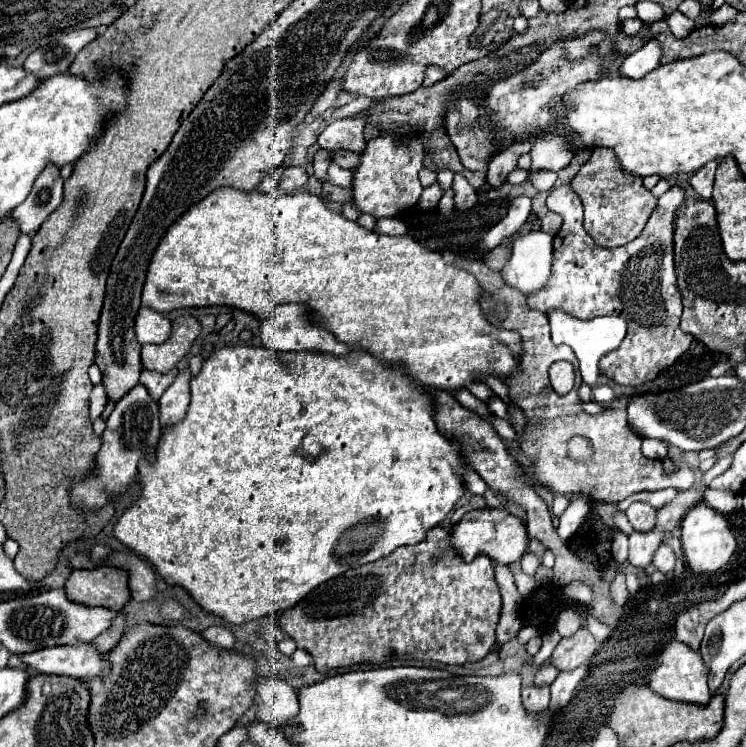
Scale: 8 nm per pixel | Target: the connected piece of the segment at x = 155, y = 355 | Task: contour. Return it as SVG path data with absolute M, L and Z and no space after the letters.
M194 316L176 318L172 322L172 334L168 342L142 346L142 368L168 374L182 360L198 334L200 324Z

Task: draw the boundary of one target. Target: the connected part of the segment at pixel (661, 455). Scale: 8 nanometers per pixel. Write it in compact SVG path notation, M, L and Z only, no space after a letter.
M644 440L642 442L642 454L650 460L664 460L668 458L668 444L664 444L662 440Z

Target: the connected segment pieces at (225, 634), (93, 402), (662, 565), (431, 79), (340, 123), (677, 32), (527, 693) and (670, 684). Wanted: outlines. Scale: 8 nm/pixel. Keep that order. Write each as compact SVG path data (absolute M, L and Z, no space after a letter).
M210 626L210 628L206 628L204 632L202 632L202 636L208 640L208 642L212 642L212 644L216 644L216 646L222 646L222 648L234 648L234 634L228 630L228 628L222 628L222 626Z
M102 384L94 386L94 390L90 392L90 402L88 404L90 404L90 420L96 420L106 406L106 392L104 392Z
M662 544L662 546L658 548L658 552L654 554L652 564L654 564L662 574L672 572L672 570L674 570L674 552L672 552L672 548L666 546L666 544Z
M429 66L424 74L423 86L431 87L436 82L444 79L447 76L446 72L438 66Z
M360 116L336 120L318 136L318 146L322 150L350 150L358 154L366 142L362 136L362 128L364 118Z
M672 12L668 16L668 26L670 26L670 32L676 36L676 38L686 38L692 30L694 30L694 20L686 18L682 12Z
M528 686L528 688L522 690L522 702L524 702L524 708L529 713L536 714L537 712L544 711L549 706L550 688L548 686L544 688Z
M672 640L666 650L662 650L656 658L656 664L652 666L652 670L648 672L648 684L650 688L668 698L668 700L676 700L676 702L688 702L688 704L698 704L698 706L706 706L712 698L712 692L708 688L708 666L704 666L702 658L698 652L694 652L688 644Z

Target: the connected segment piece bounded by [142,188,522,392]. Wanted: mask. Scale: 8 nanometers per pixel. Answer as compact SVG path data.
M220 188L196 202L196 206L188 208L164 234L160 240L160 246L154 252L154 258L150 260L148 274L146 274L146 284L142 290L142 304L156 310L156 312L170 312L176 308L204 308L204 306L232 306L238 310L244 310L252 316L256 316L260 322L272 318L274 310L278 304L304 304L310 308L312 318L322 324L328 332L336 336L338 342L346 342L350 346L358 346L366 352L372 352L372 356L378 356L386 364L402 364L404 374L410 374L414 380L420 380L424 386L436 386L440 390L454 392L458 388L464 388L466 382L476 380L474 372L488 372L492 376L510 376L516 370L516 364L520 360L520 334L512 330L504 330L498 326L492 326L484 312L480 310L480 304L476 302L480 298L482 290L472 274L466 270L460 270L452 264L448 264L440 252L426 250L420 242L416 242L412 236L382 236L376 232L370 232L356 222L344 218L338 210L332 210L324 204L324 200L316 194L308 192L296 192L296 194L264 194L260 190L252 192L242 192L242 190L232 190L232 188Z

